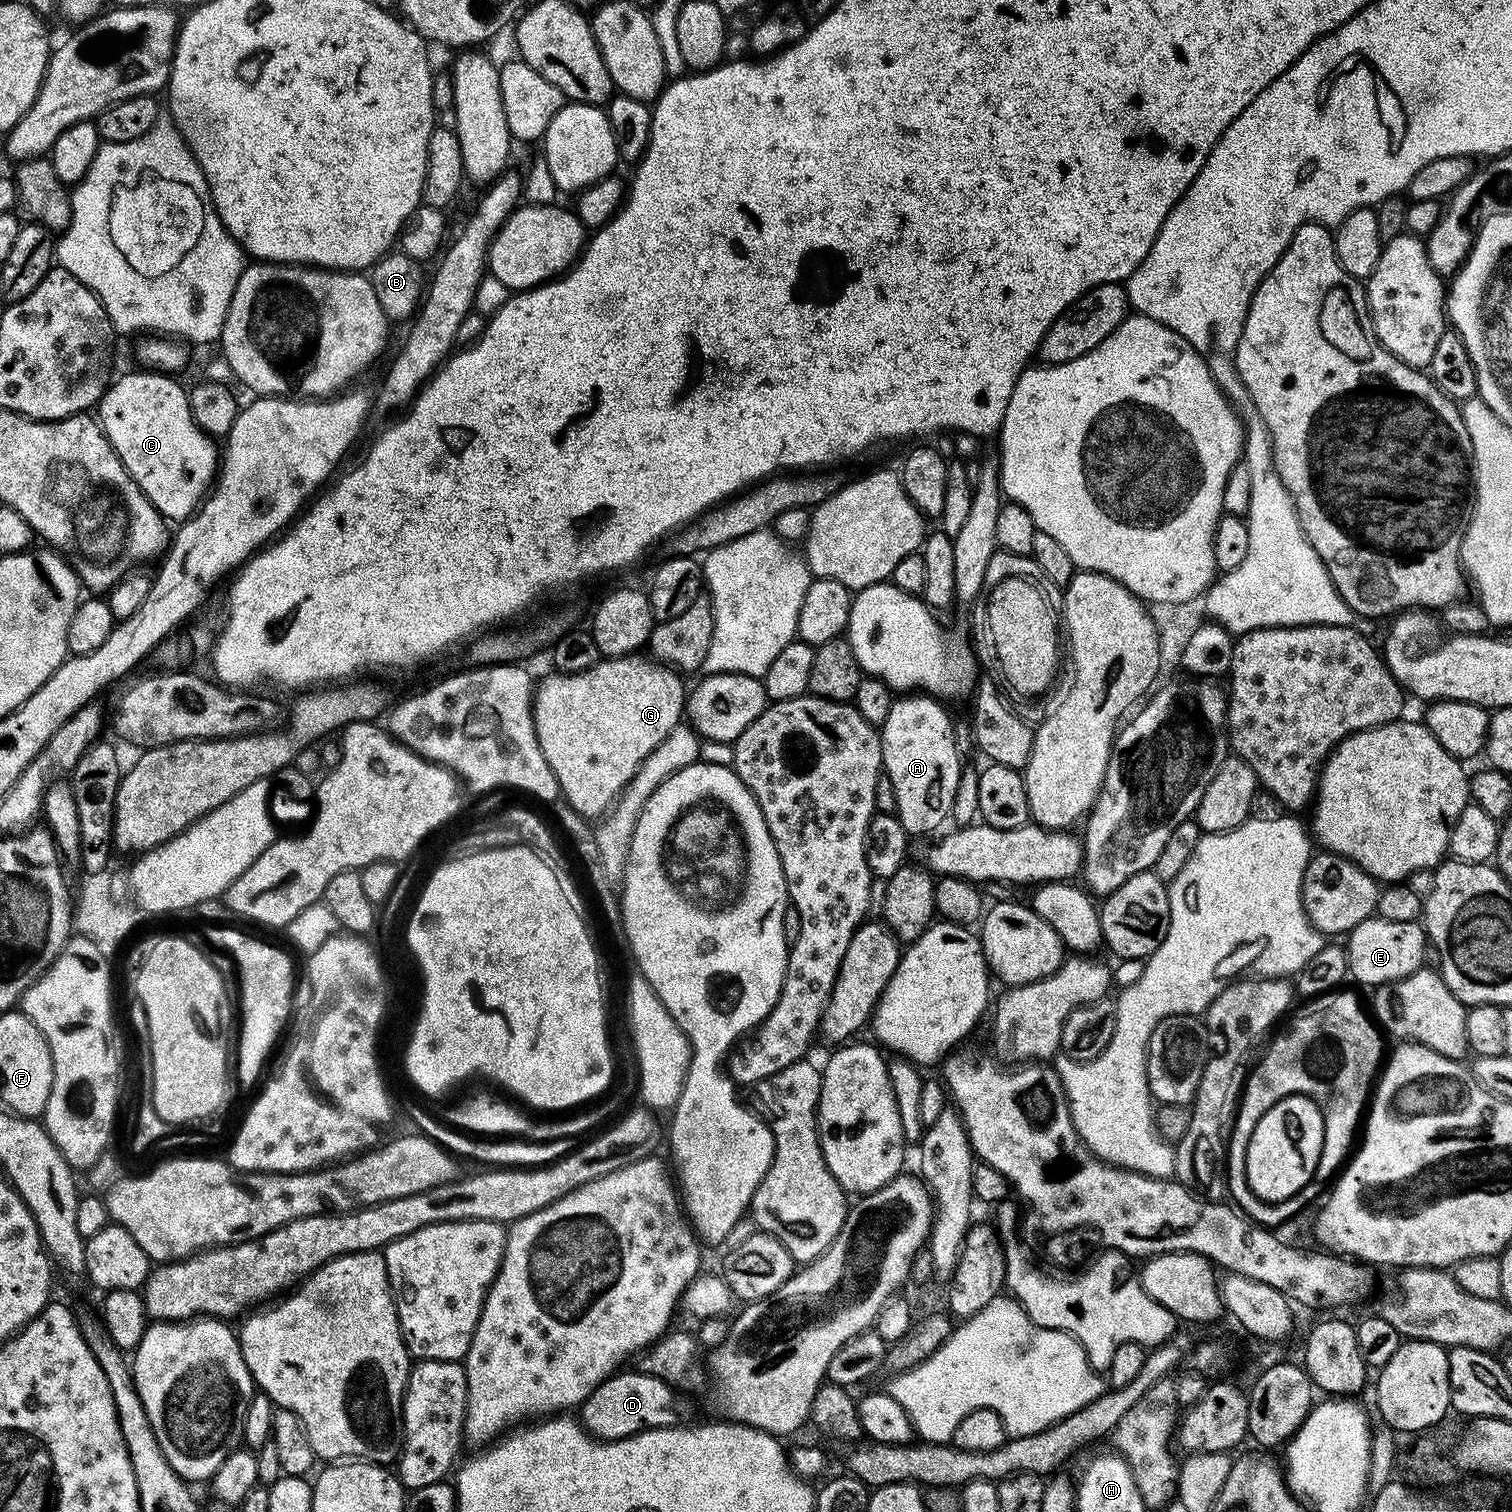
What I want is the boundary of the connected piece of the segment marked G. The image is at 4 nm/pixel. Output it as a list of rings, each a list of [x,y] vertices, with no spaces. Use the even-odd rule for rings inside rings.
[[[647,655],[610,656],[602,658],[593,668],[581,672],[553,671],[544,681],[537,683],[532,698],[532,717],[538,734],[538,746],[558,778],[560,796],[585,818],[600,818],[615,804],[620,791],[634,778],[638,766],[682,723],[686,712],[686,687],[681,673],[665,664],[653,662]]]

